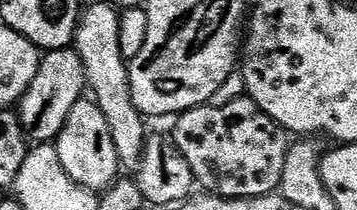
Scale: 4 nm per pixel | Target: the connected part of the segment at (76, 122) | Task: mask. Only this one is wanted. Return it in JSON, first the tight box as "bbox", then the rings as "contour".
{"bbox":[54,100,122,192],"contour":[[[81,100],[74,104],[74,108],[70,108],[70,116],[66,116],[66,124],[56,137],[54,145],[62,168],[66,168],[66,176],[82,184],[82,188],[103,192],[121,177],[122,167],[118,160],[118,152],[114,152],[110,124],[106,124],[106,116],[102,116],[102,108],[98,108],[95,100]]]}

